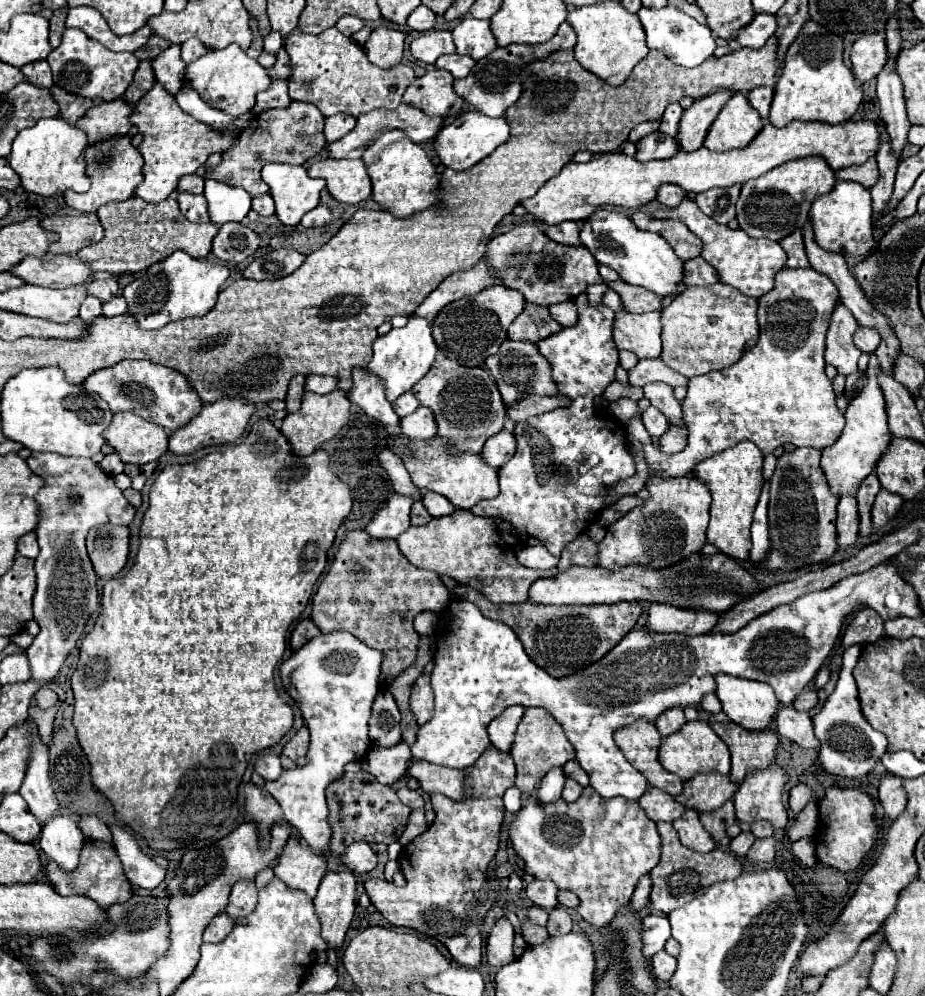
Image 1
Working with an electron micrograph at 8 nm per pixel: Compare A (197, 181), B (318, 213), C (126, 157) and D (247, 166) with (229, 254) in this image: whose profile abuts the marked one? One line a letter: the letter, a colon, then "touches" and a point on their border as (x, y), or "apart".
A: apart
B: apart
C: apart
D: apart

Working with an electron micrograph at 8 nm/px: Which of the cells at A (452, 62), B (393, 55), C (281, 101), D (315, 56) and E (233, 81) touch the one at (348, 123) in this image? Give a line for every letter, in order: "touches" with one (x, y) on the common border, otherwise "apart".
A: apart
B: apart
C: apart
D: touches (343, 113)
E: apart

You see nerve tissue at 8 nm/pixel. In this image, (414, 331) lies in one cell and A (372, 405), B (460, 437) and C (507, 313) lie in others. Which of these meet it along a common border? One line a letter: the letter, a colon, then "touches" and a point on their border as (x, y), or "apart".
A: touches (382, 382)
B: touches (426, 373)
C: touches (434, 339)

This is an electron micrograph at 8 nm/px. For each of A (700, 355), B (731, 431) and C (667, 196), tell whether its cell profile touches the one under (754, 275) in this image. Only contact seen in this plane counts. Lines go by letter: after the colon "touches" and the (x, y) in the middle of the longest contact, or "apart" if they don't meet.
A: touches (738, 289)
B: touches (773, 283)
C: touches (680, 203)

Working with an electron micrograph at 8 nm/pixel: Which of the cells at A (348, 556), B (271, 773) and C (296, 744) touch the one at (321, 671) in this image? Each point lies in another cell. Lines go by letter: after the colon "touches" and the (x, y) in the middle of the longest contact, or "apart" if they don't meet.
A: touches (365, 643)
B: touches (275, 779)
C: touches (309, 738)

